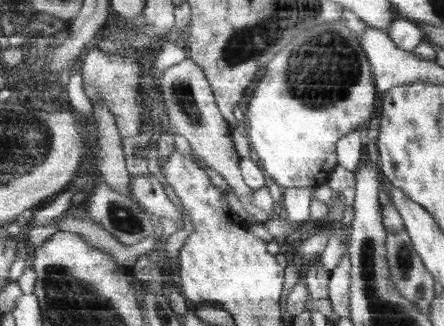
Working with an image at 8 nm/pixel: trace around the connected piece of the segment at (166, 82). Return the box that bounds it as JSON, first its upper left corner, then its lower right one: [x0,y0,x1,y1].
[159,57,270,223]

